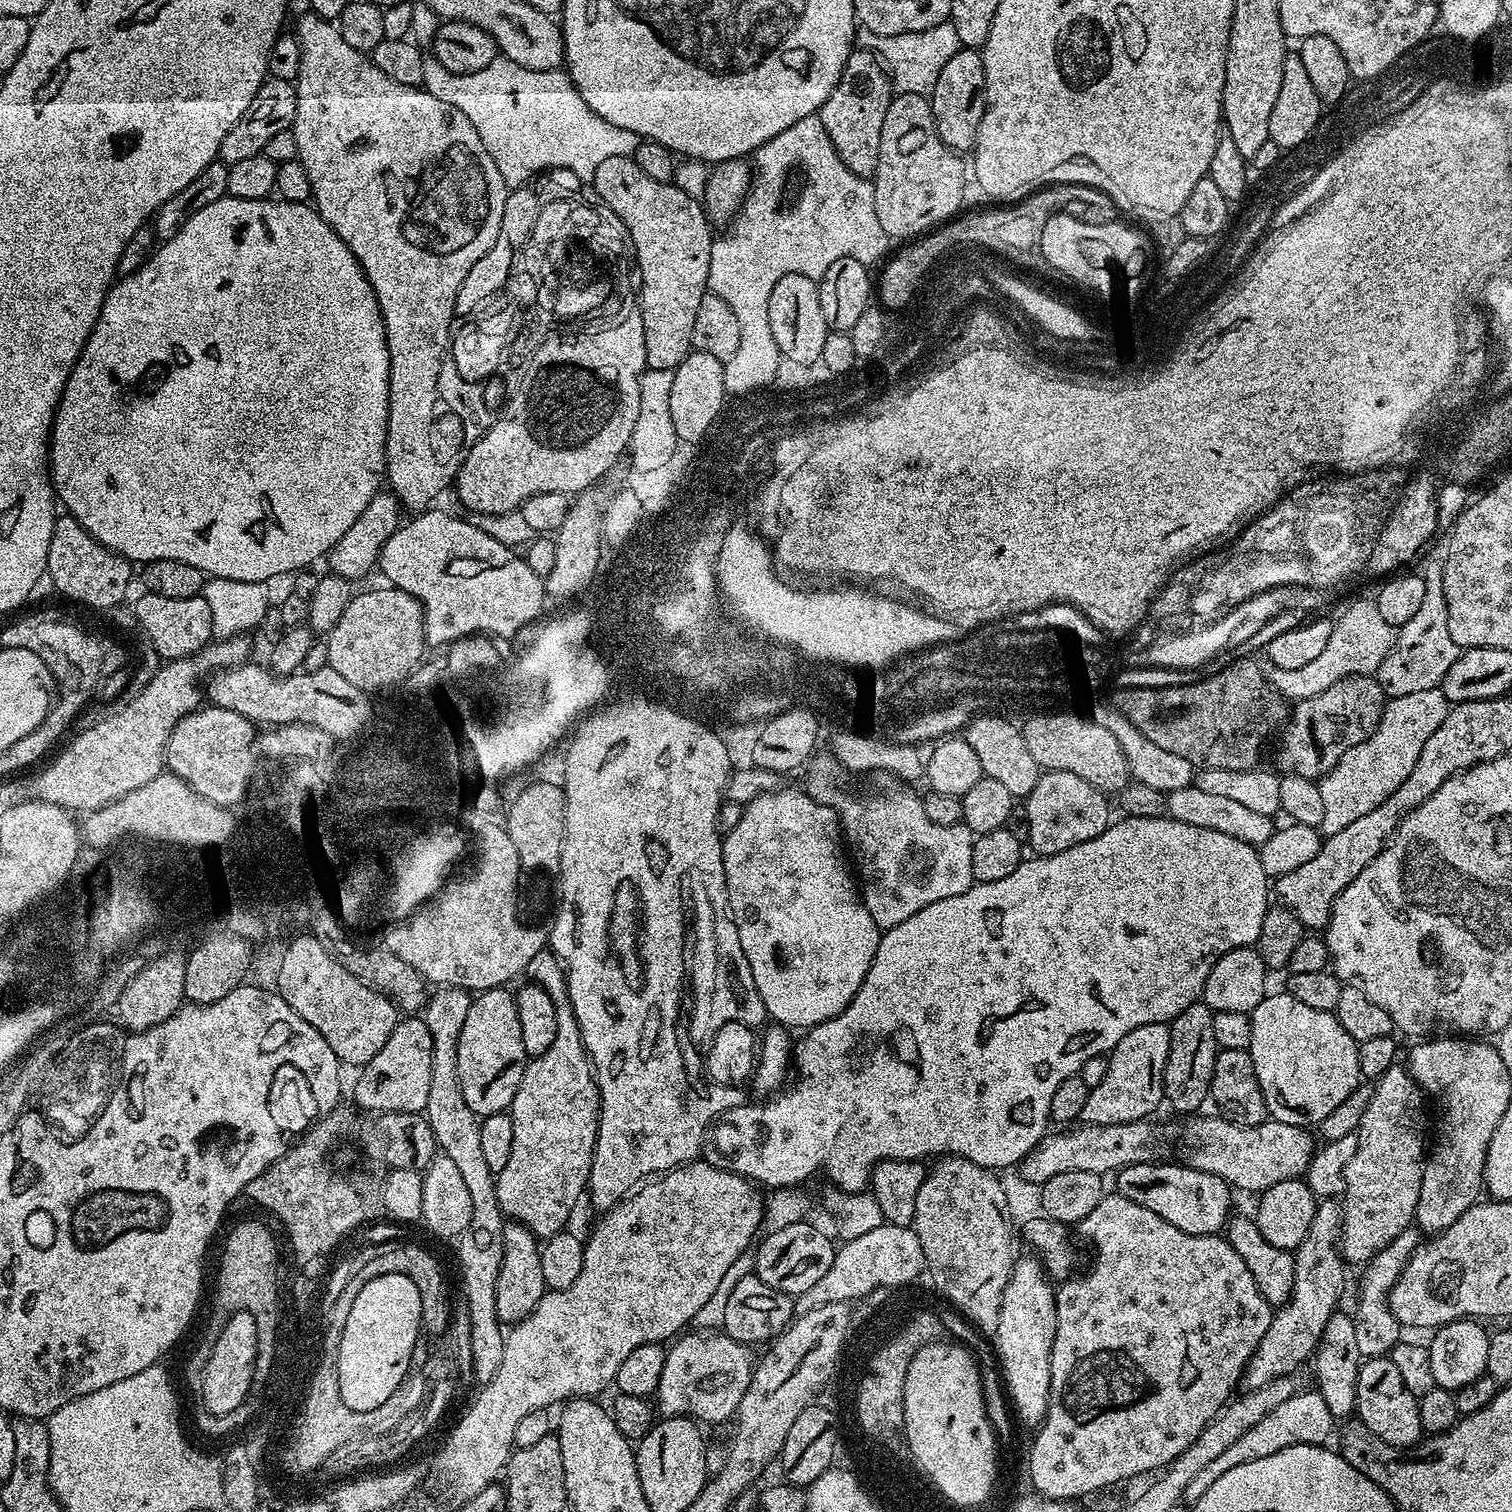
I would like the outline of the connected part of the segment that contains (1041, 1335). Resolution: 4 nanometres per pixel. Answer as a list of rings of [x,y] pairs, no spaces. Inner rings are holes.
[[[1035,1255],[1015,1261],[1002,1294],[998,1326],[994,1333],[994,1352],[1002,1373],[1015,1419],[1024,1424],[1044,1423],[1050,1394],[1050,1362],[1056,1333],[1056,1294],[1054,1284]]]

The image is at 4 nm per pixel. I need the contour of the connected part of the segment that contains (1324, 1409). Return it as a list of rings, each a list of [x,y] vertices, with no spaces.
[[[1301,1390],[1286,1402],[1282,1402],[1282,1406],[1270,1410],[1270,1414],[1266,1414],[1266,1418],[1258,1422],[1258,1426],[1250,1426],[1250,1430],[1246,1430],[1246,1434],[1238,1438],[1238,1442],[1226,1446],[1226,1451],[1219,1458],[1214,1458],[1208,1465],[1202,1466],[1202,1470],[1198,1470],[1198,1474],[1186,1486],[1182,1497],[1183,1503],[1191,1506],[1194,1502],[1198,1502],[1198,1498],[1202,1498],[1202,1494],[1206,1494],[1206,1490],[1214,1486],[1214,1482],[1218,1482],[1222,1474],[1226,1474],[1226,1470],[1234,1470],[1234,1466],[1242,1466],[1242,1462],[1254,1462],[1254,1458],[1266,1458],[1269,1454],[1278,1454],[1278,1450],[1286,1450],[1290,1446],[1299,1444],[1327,1445],[1329,1443],[1327,1440],[1331,1436],[1333,1439],[1334,1436],[1334,1428],[1332,1432],[1334,1417],[1330,1414],[1326,1398],[1322,1398],[1320,1391],[1311,1391]]]

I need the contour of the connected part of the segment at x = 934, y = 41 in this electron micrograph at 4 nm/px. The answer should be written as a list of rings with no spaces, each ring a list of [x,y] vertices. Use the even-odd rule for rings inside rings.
[[[950,22],[934,26],[930,30],[898,34],[897,36],[879,36],[870,30],[860,28],[858,44],[861,48],[876,53],[892,77],[892,86],[897,93],[918,92],[931,93],[934,82],[938,82],[938,74],[942,74],[942,66],[954,58],[954,54],[961,47],[958,33]]]

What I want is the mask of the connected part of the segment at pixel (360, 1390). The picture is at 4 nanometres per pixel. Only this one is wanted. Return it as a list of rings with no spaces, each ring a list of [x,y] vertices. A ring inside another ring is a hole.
[[[382,1274],[366,1282],[359,1290],[346,1318],[337,1354],[338,1390],[342,1394],[342,1402],[346,1402],[350,1410],[374,1410],[374,1406],[382,1406],[382,1402],[398,1390],[398,1382],[402,1382],[410,1366],[414,1346],[422,1336],[421,1314],[422,1298],[418,1288],[405,1274]]]

